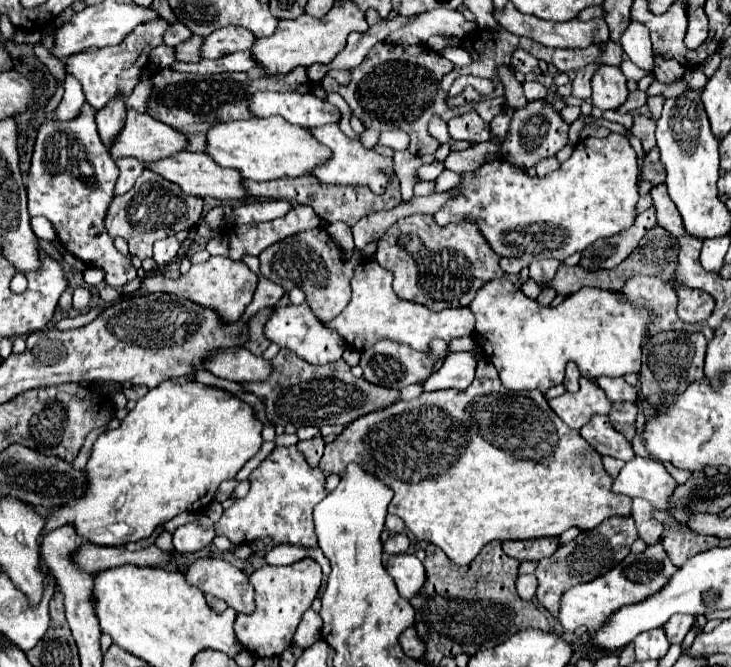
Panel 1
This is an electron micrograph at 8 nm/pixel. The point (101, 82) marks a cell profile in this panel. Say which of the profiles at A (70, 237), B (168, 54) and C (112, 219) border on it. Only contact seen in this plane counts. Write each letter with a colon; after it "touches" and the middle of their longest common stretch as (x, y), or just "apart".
A: touches (91, 104)
B: touches (150, 52)
C: apart

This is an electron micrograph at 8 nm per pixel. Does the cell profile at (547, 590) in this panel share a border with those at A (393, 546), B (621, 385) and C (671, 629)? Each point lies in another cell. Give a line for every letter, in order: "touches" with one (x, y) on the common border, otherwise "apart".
A: apart
B: apart
C: apart

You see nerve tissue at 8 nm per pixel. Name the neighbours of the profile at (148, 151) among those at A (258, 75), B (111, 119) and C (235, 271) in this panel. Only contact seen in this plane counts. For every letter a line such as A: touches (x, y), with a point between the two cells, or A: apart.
A: touches (172, 126)
B: touches (121, 129)
C: apart

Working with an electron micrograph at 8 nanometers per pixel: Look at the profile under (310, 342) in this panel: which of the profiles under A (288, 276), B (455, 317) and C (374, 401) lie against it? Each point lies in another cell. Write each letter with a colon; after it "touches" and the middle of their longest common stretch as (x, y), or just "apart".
A: touches (313, 313)
B: touches (337, 333)
C: touches (308, 361)

